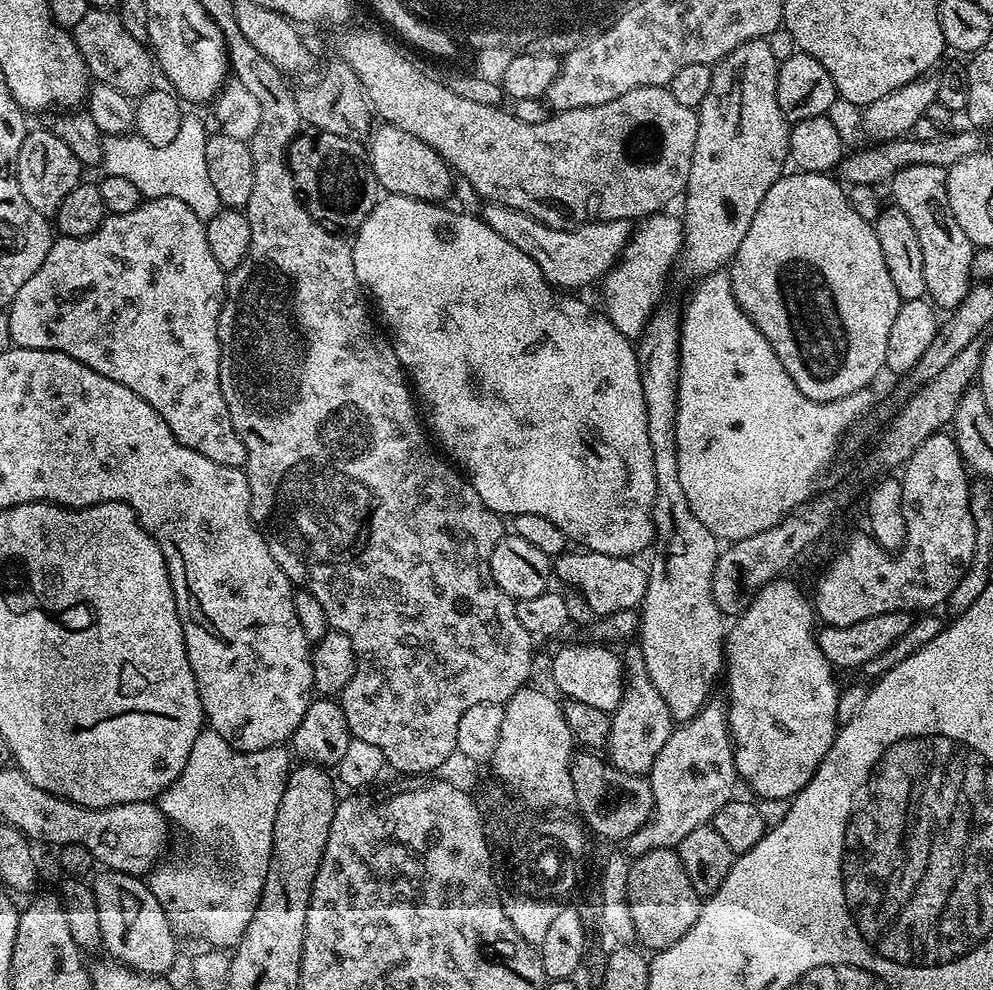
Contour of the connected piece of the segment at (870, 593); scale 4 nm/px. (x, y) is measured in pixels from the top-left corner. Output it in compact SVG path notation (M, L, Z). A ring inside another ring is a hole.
M941 430L926 438L913 452L913 456L902 468L902 514L906 518L906 538L904 547L893 554L876 541L871 534L852 536L848 545L840 552L840 557L829 566L820 580L814 595L814 611L829 628L854 626L854 622L866 622L874 614L887 612L915 613L923 604L947 601L962 576L966 574L974 557L975 528L971 517L969 500L970 472L960 457L956 437Z

